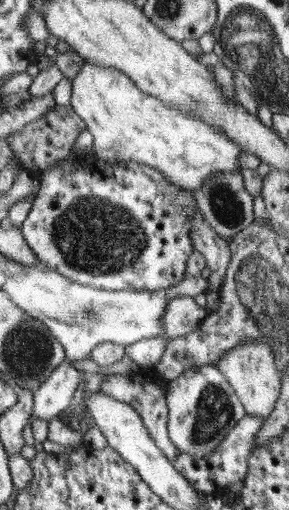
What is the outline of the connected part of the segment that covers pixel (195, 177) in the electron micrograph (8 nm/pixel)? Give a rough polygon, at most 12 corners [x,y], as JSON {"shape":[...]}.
{"shape":[[83,59],[70,106],[90,154],[192,193],[240,144]]}

